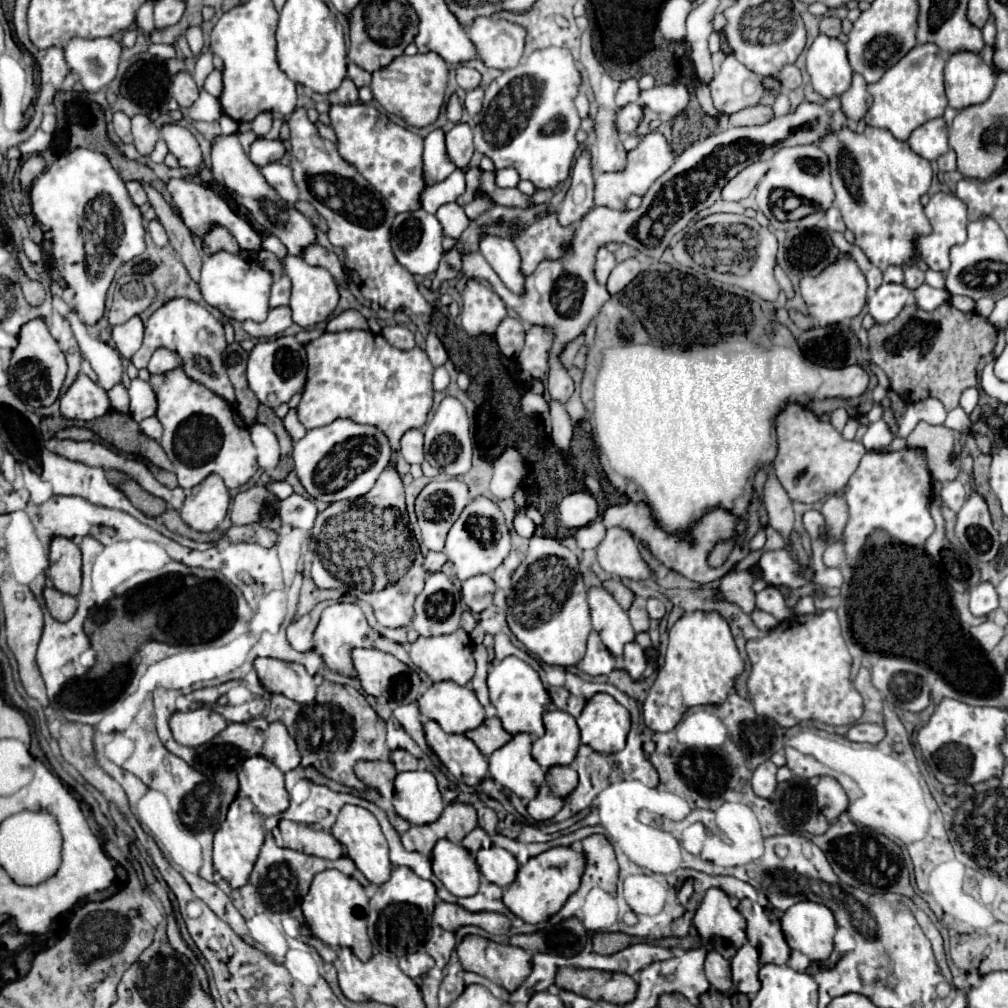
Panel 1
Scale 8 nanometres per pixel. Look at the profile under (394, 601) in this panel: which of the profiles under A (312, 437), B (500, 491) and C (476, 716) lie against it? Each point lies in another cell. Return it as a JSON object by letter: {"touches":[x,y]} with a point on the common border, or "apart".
{"A":{"touches":[360,495]},"B":"apart","C":"apart"}

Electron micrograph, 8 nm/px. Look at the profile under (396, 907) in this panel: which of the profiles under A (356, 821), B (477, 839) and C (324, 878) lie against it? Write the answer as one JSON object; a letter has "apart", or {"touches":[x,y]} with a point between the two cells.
{"A":{"touches":[385,881]},"B":"apart","C":{"touches":[366,925]}}

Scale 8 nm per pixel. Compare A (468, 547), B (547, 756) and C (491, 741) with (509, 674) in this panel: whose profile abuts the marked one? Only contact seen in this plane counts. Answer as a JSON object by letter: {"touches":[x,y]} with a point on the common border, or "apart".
{"A":"apart","B":{"touches":[543,725]},"C":{"touches":[502,725]}}

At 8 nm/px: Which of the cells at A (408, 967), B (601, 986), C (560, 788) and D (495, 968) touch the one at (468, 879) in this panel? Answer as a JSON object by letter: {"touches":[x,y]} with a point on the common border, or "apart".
{"A":"apart","B":"apart","C":"apart","D":"apart"}

